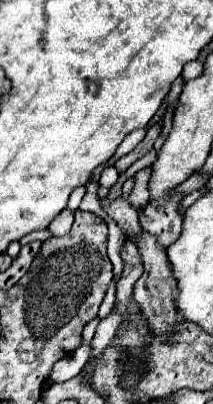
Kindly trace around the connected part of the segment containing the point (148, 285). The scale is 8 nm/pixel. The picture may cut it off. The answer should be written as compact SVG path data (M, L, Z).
M143 231L139 237L137 237L137 247L139 247L139 253L141 253L141 259L145 263L145 271L143 275L139 277L139 281L135 283L135 293L133 293L133 299L135 303L139 305L139 309L147 315L147 321L151 323L151 329L153 333L165 333L167 327L175 325L177 321L177 279L173 275L173 269L169 267L169 261L167 261L167 255L157 247L157 239L155 235Z

